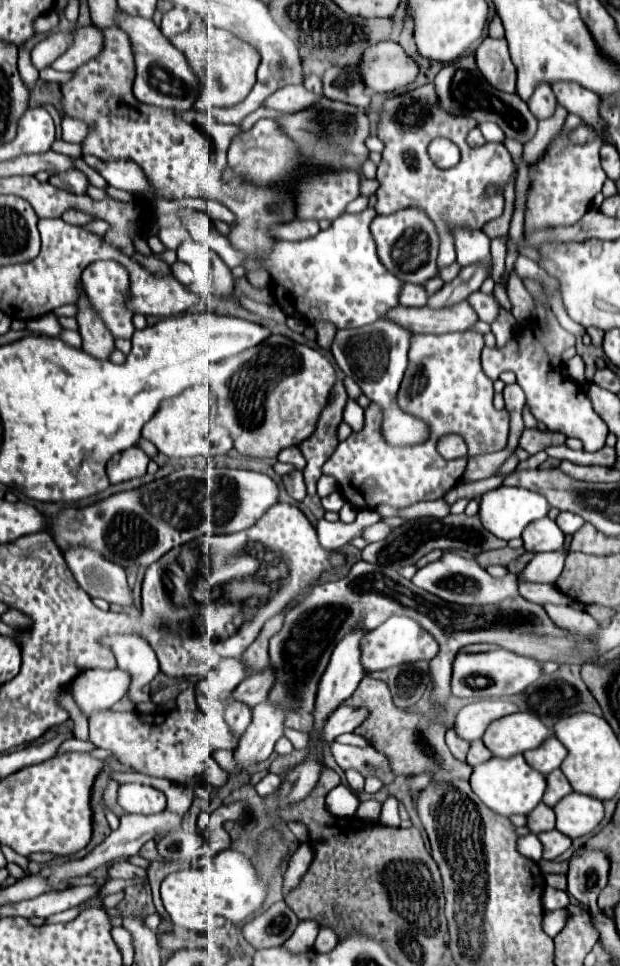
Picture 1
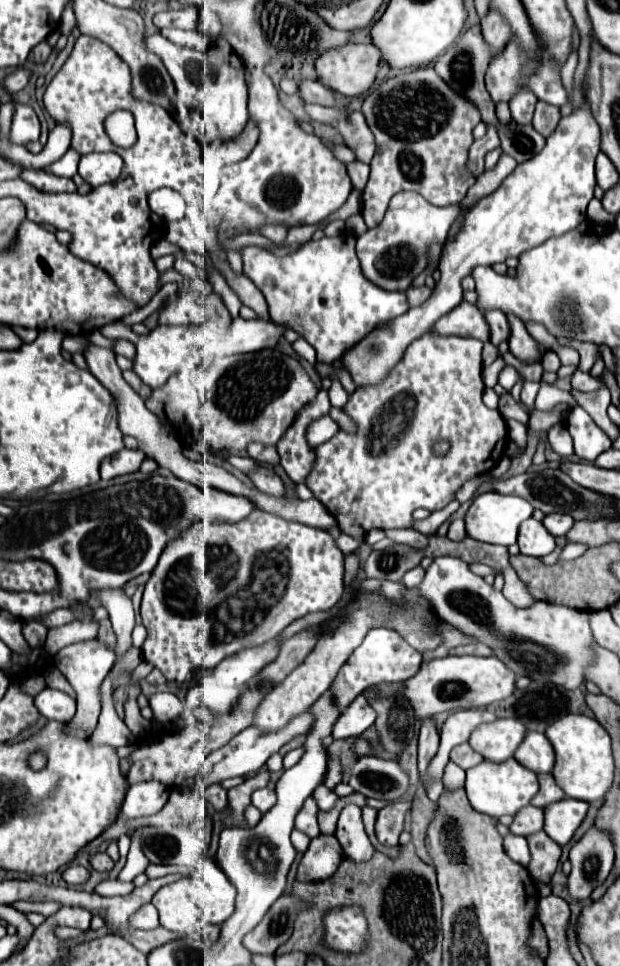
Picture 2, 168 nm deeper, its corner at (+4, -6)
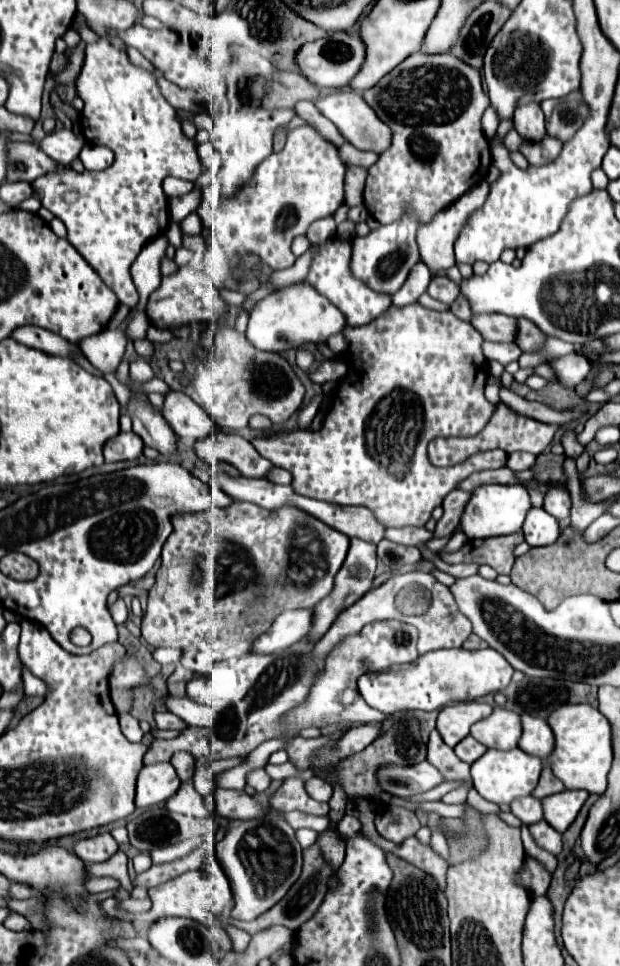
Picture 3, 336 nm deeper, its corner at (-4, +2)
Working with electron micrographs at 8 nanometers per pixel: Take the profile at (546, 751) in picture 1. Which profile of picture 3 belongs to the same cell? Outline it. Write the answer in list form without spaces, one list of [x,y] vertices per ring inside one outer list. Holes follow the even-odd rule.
[[[521,716],[523,736],[519,740],[519,748],[531,756],[547,760],[551,750],[555,748],[555,738],[551,726],[535,716]]]

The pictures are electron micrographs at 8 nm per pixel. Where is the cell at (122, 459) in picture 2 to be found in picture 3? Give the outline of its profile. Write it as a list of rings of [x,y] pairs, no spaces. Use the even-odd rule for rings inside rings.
[[[121,432],[117,434],[107,446],[103,448],[105,462],[123,462],[123,460],[135,460],[143,454],[143,440],[135,432]]]

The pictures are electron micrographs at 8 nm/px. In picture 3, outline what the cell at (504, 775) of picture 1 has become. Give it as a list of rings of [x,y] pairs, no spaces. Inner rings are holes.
[[[513,748],[509,752],[499,752],[499,750],[487,750],[483,754],[483,758],[479,758],[479,762],[475,762],[471,766],[471,778],[473,778],[473,786],[475,790],[489,802],[495,804],[511,804],[515,798],[521,796],[529,796],[537,782],[539,782],[539,774],[541,774],[541,760],[535,756],[525,754],[521,748]]]

